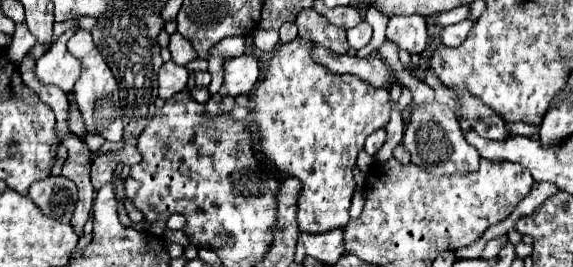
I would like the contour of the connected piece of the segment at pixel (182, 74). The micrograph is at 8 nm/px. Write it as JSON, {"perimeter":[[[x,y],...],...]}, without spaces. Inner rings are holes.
{"perimeter":[[[164,62],[160,72],[158,72],[158,90],[160,90],[160,98],[168,100],[174,94],[182,92],[186,88],[188,82],[188,70],[184,66],[170,62]]]}

